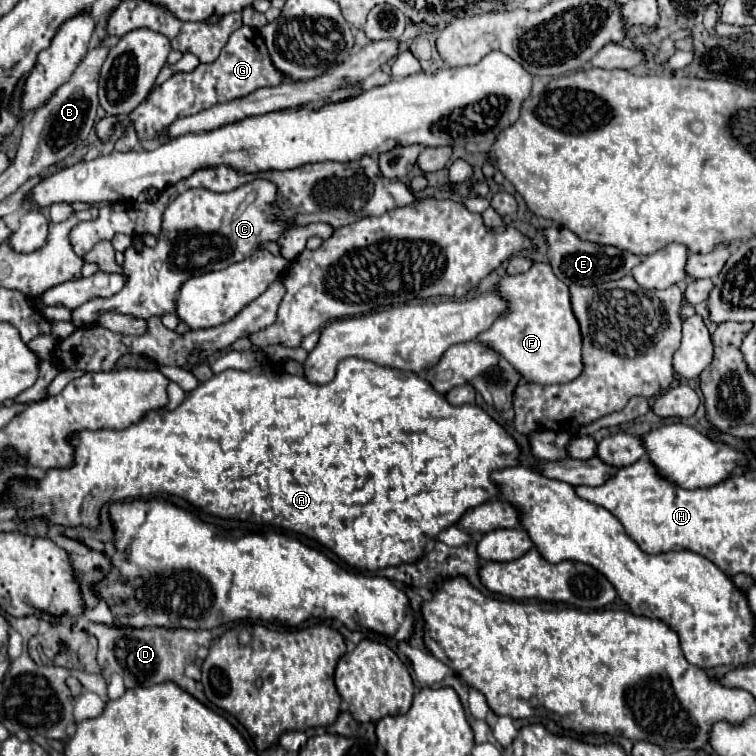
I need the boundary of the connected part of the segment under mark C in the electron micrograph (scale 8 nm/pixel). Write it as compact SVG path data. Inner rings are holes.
M256 179L230 193L188 189L164 211L156 247L134 249L134 245L130 245L124 251L124 289L110 299L86 301L72 311L72 323L76 327L82 327L82 323L92 325L98 315L108 311L136 319L176 315L176 295L180 291L180 283L196 275L220 271L250 257L260 245L280 239L290 225L292 219L284 219L284 215L276 211L276 187L272 187L266 179Z

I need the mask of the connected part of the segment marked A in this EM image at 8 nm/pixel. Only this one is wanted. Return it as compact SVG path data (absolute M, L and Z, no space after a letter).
M344 359L338 365L338 373L334 381L326 385L314 385L306 381L304 377L290 375L278 369L268 369L268 367L254 367L250 371L228 369L200 383L190 393L190 397L184 399L180 407L176 407L172 413L150 411L140 423L134 423L120 431L114 431L114 429L82 431L80 435L72 439L72 443L76 447L76 461L70 469L50 469L42 479L36 479L34 485L24 483L24 479L12 481L8 493L2 499L4 505L16 505L20 511L44 515L50 519L50 523L60 523L60 525L80 525L82 523L86 527L98 527L100 507L108 501L138 499L138 497L148 497L148 495L158 495L158 493L170 493L170 495L178 495L190 501L192 505L216 517L254 521L254 523L260 523L262 519L268 525L278 525L288 531L310 533L310 539L332 549L348 565L358 567L358 569L368 569L368 571L384 569L390 565L416 563L416 559L424 555L426 545L430 541L436 541L444 529L456 525L468 509L488 503L490 499L500 495L500 487L492 481L492 473L520 465L520 453L522 453L516 439L510 433L506 433L506 429L500 423L496 423L482 407L478 405L454 407L446 401L444 395L438 395L422 375L400 371L400 369L390 369L390 367L380 367L364 359Z

